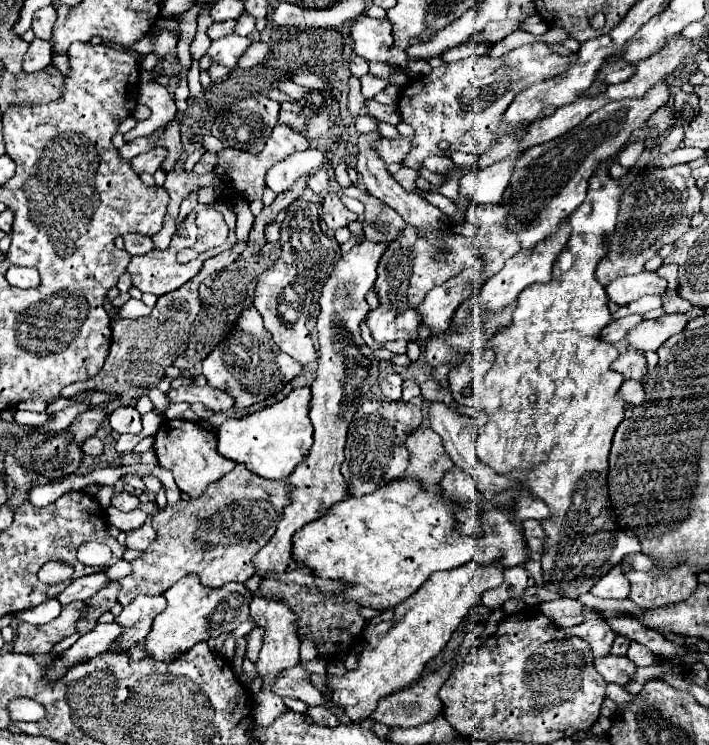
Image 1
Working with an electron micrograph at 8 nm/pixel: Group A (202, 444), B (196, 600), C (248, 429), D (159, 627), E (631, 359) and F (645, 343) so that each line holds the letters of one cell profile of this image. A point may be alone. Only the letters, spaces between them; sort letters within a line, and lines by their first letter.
A
B D
C
E
F

